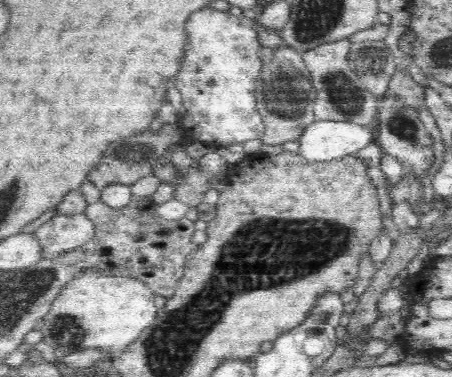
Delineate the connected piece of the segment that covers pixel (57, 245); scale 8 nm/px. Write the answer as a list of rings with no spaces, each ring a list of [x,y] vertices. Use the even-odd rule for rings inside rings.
[[[84,213],[55,215],[33,234],[42,247],[41,260],[53,259],[89,243],[93,239],[94,223]]]

